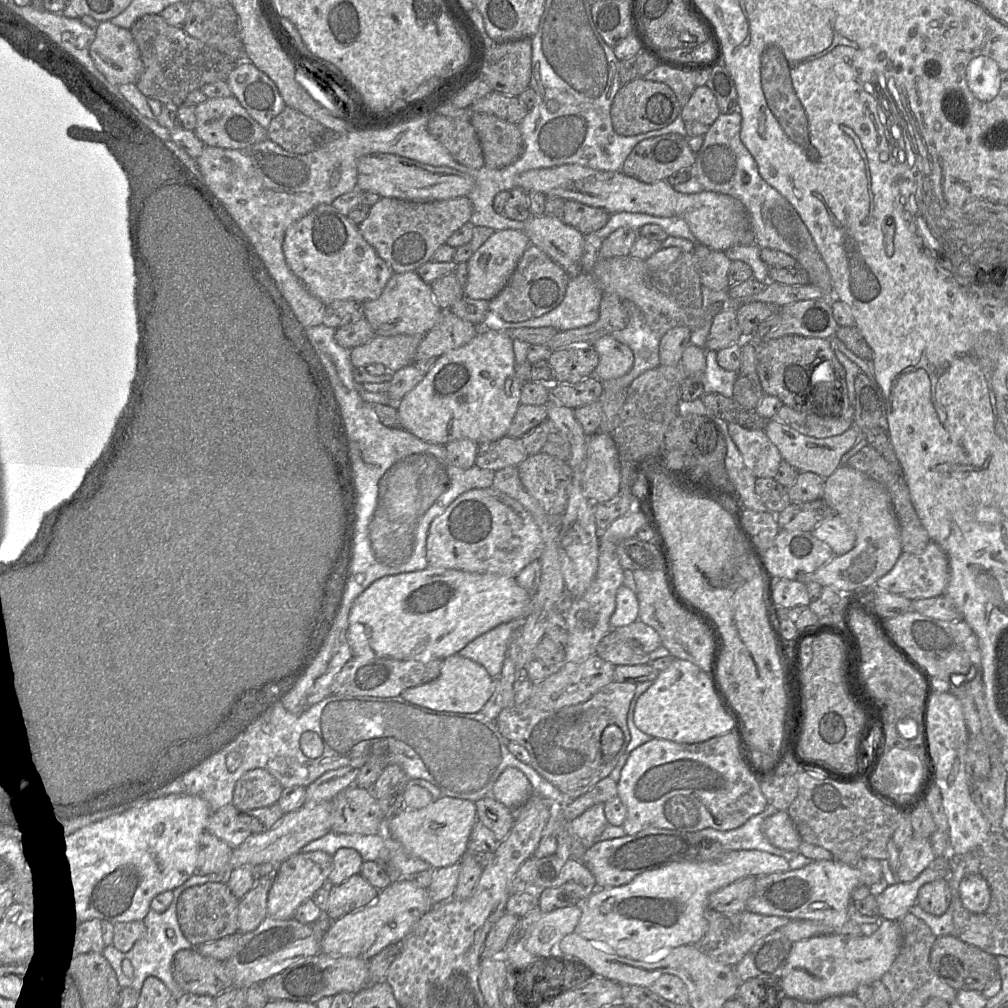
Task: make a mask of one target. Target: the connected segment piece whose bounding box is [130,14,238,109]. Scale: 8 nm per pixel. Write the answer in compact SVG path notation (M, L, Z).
M145 14L139 17L130 30L143 62L143 71L135 84L147 98L155 98L169 108L178 109L190 92L201 89L206 84L227 82L229 74L238 65L238 59L191 37L182 27L168 24L160 14Z

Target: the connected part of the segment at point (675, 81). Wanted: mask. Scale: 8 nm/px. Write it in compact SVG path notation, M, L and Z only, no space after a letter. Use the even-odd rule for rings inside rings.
M656 66L644 75L643 78L667 84L674 91L681 107L686 105L696 88L694 73L683 72L664 66Z

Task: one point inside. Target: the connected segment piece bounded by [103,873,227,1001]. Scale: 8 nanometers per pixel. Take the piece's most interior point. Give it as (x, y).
(151, 956)

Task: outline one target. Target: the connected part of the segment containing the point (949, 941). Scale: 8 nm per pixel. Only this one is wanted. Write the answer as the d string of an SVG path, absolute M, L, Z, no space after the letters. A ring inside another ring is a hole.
M952 935L937 937L930 952L930 967L935 975L956 992L960 990L982 992L999 976L998 963L991 954L964 943Z

